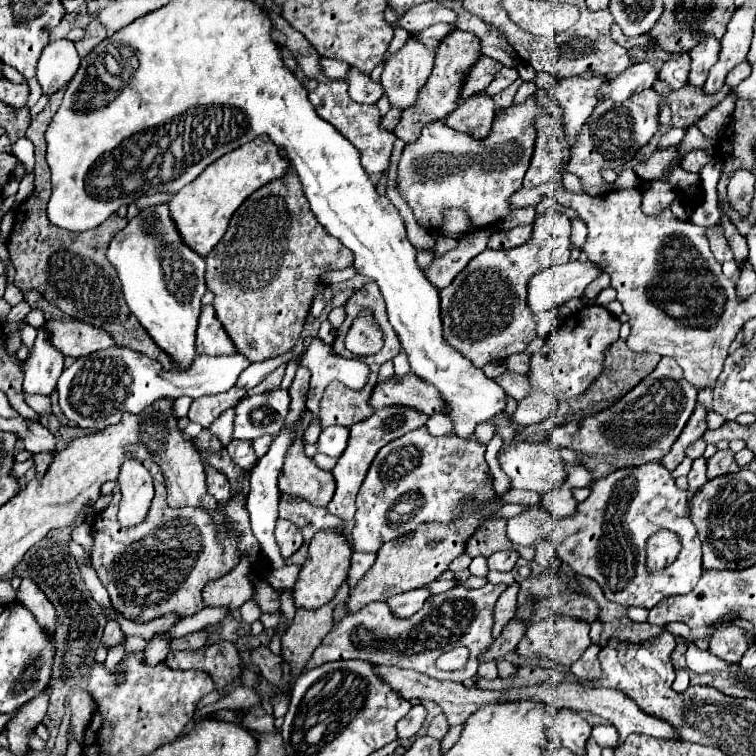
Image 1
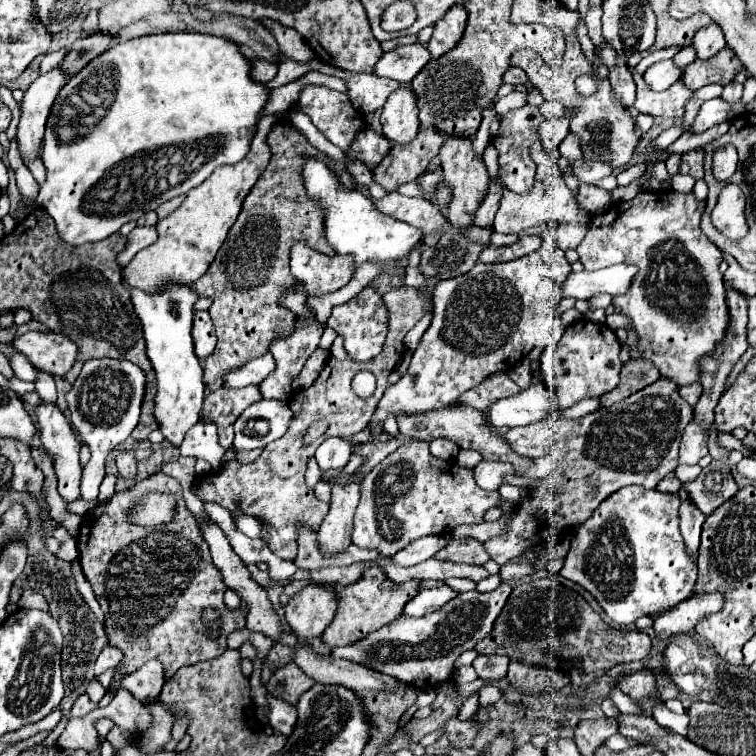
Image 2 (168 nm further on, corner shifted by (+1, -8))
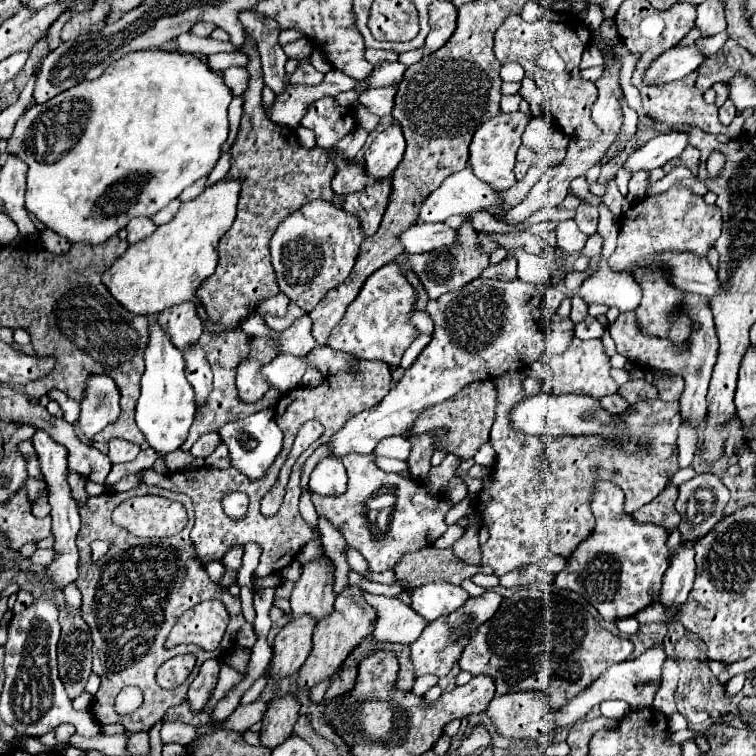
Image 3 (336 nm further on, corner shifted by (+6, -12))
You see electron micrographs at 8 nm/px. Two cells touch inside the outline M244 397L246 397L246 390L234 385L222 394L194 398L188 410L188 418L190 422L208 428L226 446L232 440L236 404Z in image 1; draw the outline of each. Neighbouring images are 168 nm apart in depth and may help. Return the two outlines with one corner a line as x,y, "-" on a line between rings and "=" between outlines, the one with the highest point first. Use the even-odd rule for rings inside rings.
234,385
233,388
222,392
222,394
194,398
188,410
188,418
190,422
196,422
202,428
209,429
213,421
221,417
222,412
228,408
236,407
236,404
244,397
246,397
246,390
=
235,407
228,408
222,412
220,418
215,419
209,426
209,431
223,443
224,446
232,440
232,429
234,429

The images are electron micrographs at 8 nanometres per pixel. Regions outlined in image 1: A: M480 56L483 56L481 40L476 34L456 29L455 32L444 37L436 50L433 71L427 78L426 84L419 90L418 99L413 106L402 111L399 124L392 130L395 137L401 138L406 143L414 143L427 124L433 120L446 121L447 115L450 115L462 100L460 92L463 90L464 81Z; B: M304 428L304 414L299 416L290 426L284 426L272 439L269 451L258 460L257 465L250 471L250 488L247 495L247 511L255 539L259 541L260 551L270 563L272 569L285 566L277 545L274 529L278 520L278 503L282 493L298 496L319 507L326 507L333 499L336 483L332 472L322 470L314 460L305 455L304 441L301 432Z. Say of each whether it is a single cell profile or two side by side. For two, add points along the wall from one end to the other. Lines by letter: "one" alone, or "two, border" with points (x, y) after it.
A: one
B: two, border (300, 433), (286, 451), (277, 476), (277, 485), (282, 492)

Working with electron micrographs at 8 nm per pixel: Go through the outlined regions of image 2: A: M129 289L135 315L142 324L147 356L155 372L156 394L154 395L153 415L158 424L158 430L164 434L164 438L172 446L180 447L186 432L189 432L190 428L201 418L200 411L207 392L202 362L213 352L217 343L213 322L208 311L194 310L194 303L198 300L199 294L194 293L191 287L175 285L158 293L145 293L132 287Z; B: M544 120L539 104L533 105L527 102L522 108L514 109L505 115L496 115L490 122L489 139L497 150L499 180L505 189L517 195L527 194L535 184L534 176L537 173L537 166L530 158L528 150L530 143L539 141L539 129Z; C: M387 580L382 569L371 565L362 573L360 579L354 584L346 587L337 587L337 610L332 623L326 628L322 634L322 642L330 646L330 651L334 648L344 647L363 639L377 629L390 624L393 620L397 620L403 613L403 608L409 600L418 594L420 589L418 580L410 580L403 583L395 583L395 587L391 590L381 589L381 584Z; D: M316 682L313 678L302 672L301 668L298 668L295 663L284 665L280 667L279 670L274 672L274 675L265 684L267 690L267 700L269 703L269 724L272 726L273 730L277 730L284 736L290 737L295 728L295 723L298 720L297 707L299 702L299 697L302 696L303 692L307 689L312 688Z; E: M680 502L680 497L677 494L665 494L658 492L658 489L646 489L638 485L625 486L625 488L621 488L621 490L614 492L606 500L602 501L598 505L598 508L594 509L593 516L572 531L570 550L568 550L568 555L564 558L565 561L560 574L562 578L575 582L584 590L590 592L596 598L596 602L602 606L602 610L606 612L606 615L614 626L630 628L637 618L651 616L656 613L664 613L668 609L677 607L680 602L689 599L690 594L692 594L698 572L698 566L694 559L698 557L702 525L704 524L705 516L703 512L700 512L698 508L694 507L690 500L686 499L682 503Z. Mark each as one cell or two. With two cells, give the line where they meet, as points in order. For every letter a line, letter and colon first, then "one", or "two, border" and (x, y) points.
A: two, border (194, 310), (190, 335), (194, 352), (202, 361)
B: one
C: one
D: two, border (267, 695), (285, 700), (295, 706)
E: two, border (681, 503), (678, 508), (678, 527), (686, 552), (694, 558)

